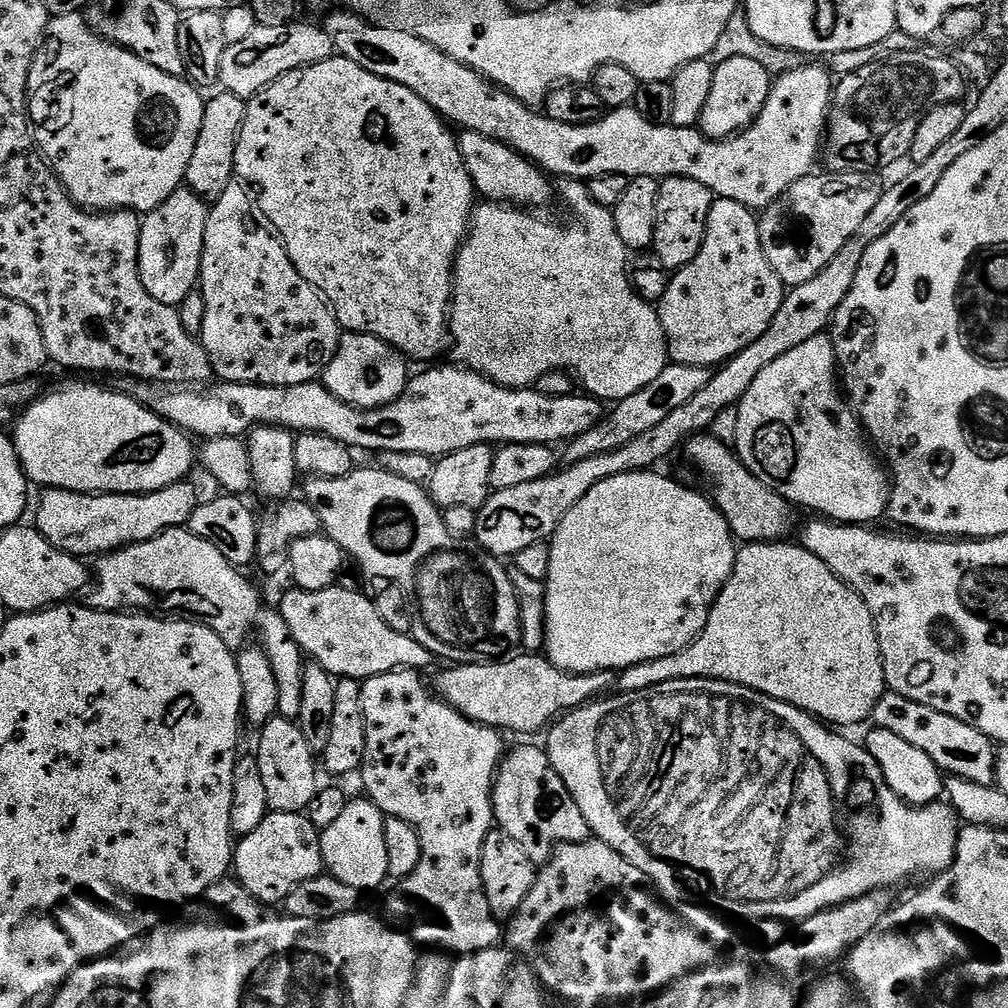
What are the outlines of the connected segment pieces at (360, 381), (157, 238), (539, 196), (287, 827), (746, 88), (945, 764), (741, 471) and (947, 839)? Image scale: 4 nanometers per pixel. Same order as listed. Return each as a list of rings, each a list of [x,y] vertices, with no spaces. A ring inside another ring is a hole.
[[[348,338],[341,343],[330,366],[324,371],[322,383],[328,393],[344,404],[361,410],[387,408],[399,400],[409,387],[409,365],[404,363],[387,345],[371,338]]]
[[[186,186],[176,189],[162,206],[147,213],[140,226],[140,281],[150,298],[163,306],[179,306],[197,287],[210,208]]]
[[[467,130],[459,133],[458,143],[462,162],[472,179],[473,189],[485,201],[507,202],[520,210],[540,210],[536,208],[542,207],[547,202],[549,177],[542,174],[537,165],[517,155],[512,148]]]
[[[269,811],[262,826],[239,837],[234,848],[235,879],[265,906],[279,905],[298,885],[324,871],[320,832],[298,812]]]
[[[730,58],[714,67],[714,82],[710,85],[710,98],[706,98],[706,110],[702,110],[702,118],[698,125],[701,132],[710,140],[723,142],[731,140],[749,128],[756,116],[766,106],[766,98],[770,94],[774,80],[768,77],[769,69],[754,58]]]
[[[888,690],[877,702],[870,720],[882,730],[894,730],[894,734],[898,734],[898,738],[906,738],[910,746],[918,746],[922,754],[930,754],[941,773],[960,776],[979,784],[992,784],[996,779],[997,745],[982,734],[982,730],[974,730],[974,726],[966,726],[966,722],[950,718],[950,714],[942,714],[930,706],[922,706],[922,702],[902,698],[902,694]]]
[[[697,434],[687,441],[687,448],[689,462],[708,479],[712,487],[711,499],[737,541],[752,545],[775,544],[785,539],[783,536],[788,532],[788,524],[780,513],[780,497],[731,447],[718,442],[711,434]]]
[[[675,680],[644,691],[634,690],[629,696],[620,696],[617,700],[608,699],[612,698],[597,699],[559,717],[547,733],[548,757],[558,778],[566,782],[566,790],[570,790],[578,810],[582,810],[582,818],[586,818],[591,835],[638,866],[661,893],[669,892],[680,902],[695,902],[736,918],[799,922],[827,908],[838,908],[847,900],[866,896],[876,888],[891,889],[892,884],[900,884],[919,872],[928,876],[924,878],[935,877],[956,860],[956,844],[960,841],[962,824],[951,804],[937,802],[923,807],[906,804],[881,777],[878,762],[874,762],[867,747],[860,745],[859,748],[854,741],[839,736],[836,730],[824,733],[826,728],[821,721],[793,704],[721,680]],[[832,768],[848,768],[853,774],[864,772],[860,776],[860,812],[852,809],[851,798],[844,796],[840,789],[841,777],[835,776]]]

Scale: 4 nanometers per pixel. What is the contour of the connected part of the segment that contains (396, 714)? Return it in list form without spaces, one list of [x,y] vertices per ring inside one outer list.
[[[397,670],[383,672],[380,676],[369,676],[367,680],[363,681],[360,689],[362,714],[366,722],[366,754],[358,776],[359,779],[364,779],[364,788],[368,791],[365,792],[367,799],[377,804],[384,811],[385,817],[393,816],[402,818],[402,822],[410,822],[410,826],[414,826],[414,830],[420,833],[422,842],[422,858],[414,870],[414,874],[410,874],[395,885],[396,889],[393,890],[392,897],[388,900],[388,912],[394,919],[401,920],[405,924],[403,927],[407,929],[417,945],[431,946],[433,949],[443,950],[448,954],[471,954],[487,948],[495,948],[502,940],[502,924],[501,921],[494,918],[494,914],[490,910],[490,902],[486,902],[486,890],[482,886],[482,848],[489,832],[494,828],[492,786],[500,767],[500,761],[506,755],[505,737],[495,728],[488,728],[485,724],[476,724],[470,718],[466,718],[461,712],[454,710],[447,699],[436,700],[435,694],[420,681],[418,673],[404,671]]]

